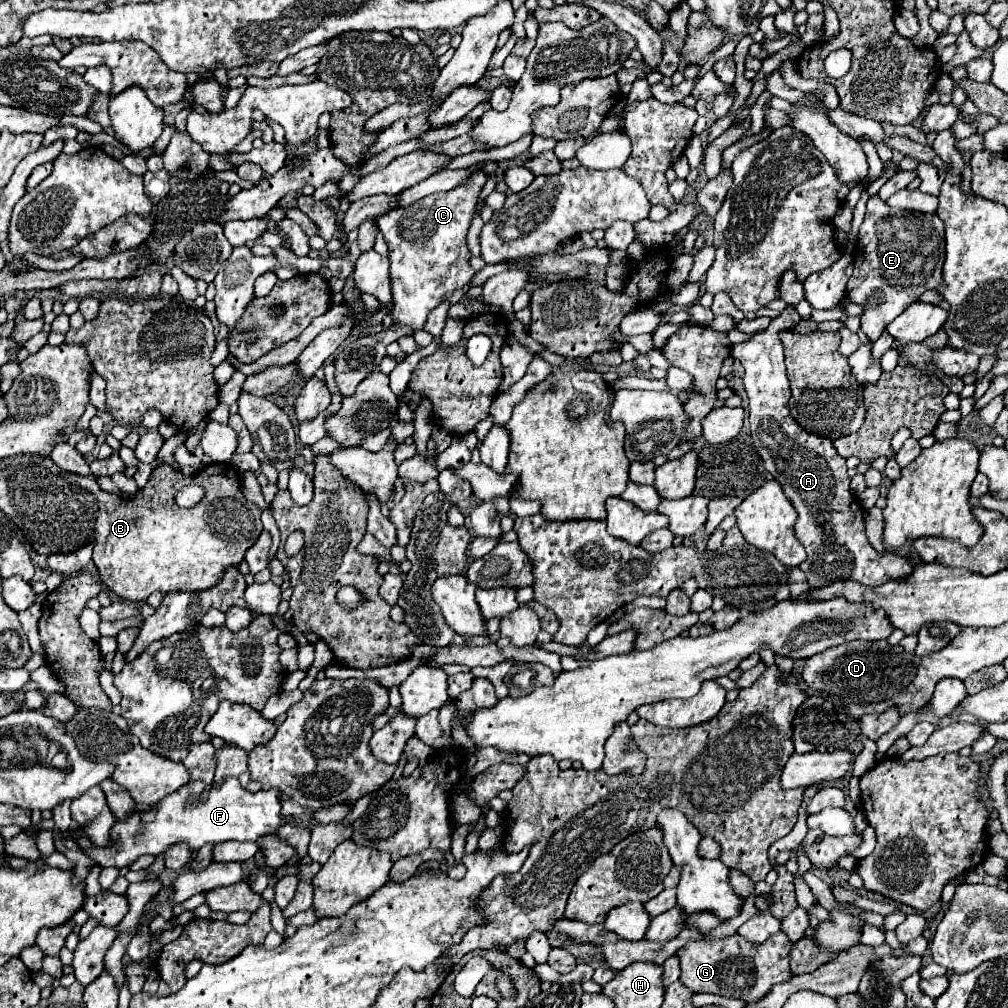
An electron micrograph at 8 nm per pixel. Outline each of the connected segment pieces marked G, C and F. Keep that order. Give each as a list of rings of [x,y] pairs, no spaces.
[[[783,931],[773,935],[761,945],[747,941],[737,933],[725,939],[707,937],[707,939],[687,941],[687,945],[675,953],[675,957],[679,957],[681,963],[679,981],[685,987],[689,987],[693,993],[715,993],[733,999],[755,1001],[763,997],[775,983],[783,983],[791,979],[789,959],[787,959],[789,949],[791,949],[791,941]]]
[[[477,171],[469,177],[469,181],[451,191],[429,195],[419,203],[399,207],[377,217],[377,225],[389,245],[393,291],[391,317],[395,327],[411,327],[413,331],[421,331],[429,311],[435,305],[439,305],[449,293],[471,285],[475,269],[469,265],[471,253],[465,237],[477,211],[485,181],[487,175]]]
[[[225,779],[223,787],[213,787],[205,801],[199,801],[199,793],[203,791],[203,783],[189,783],[179,791],[167,795],[159,801],[157,815],[151,823],[143,823],[139,819],[141,813],[131,815],[127,821],[115,823],[115,839],[119,839],[119,847],[95,847],[83,839],[79,847],[101,867],[129,867],[137,857],[149,853],[159,855],[169,845],[185,843],[191,851],[201,849],[203,845],[211,843],[225,843],[225,841],[257,841],[263,835],[275,833],[287,819],[281,815],[281,795],[277,791],[257,791],[251,793],[239,785],[237,779]]]

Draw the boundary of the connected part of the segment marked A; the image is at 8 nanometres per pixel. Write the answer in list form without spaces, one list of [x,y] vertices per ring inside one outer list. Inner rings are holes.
[[[783,311],[779,317],[775,317],[771,321],[771,325],[763,333],[757,333],[755,337],[747,339],[745,343],[733,345],[733,349],[731,349],[731,355],[735,359],[739,359],[745,367],[743,385],[745,385],[745,391],[747,391],[747,397],[749,397],[751,437],[753,437],[753,443],[757,447],[757,453],[761,455],[765,469],[773,475],[773,479],[777,479],[781,483],[785,495],[791,499],[795,511],[799,513],[797,523],[795,523],[795,535],[803,543],[803,547],[807,549],[807,559],[799,567],[805,571],[807,583],[811,587],[821,587],[821,585],[827,585],[827,583],[833,583],[833,581],[845,581],[845,579],[855,579],[863,585],[875,587],[879,583],[885,583],[887,579],[903,579],[903,575],[907,575],[907,571],[911,571],[911,563],[905,557],[891,557],[887,553],[879,553],[867,541],[863,511],[861,511],[857,499],[853,497],[853,493],[849,491],[849,477],[847,477],[845,459],[837,455],[837,451],[835,451],[835,447],[829,439],[815,437],[815,435],[807,433],[789,415],[789,407],[787,407],[789,381],[787,381],[787,375],[785,375],[783,343],[781,343],[777,333],[783,331],[783,329],[795,327],[799,321],[801,321],[801,317],[797,313]],[[837,545],[845,547],[849,553],[833,553],[833,549]]]

